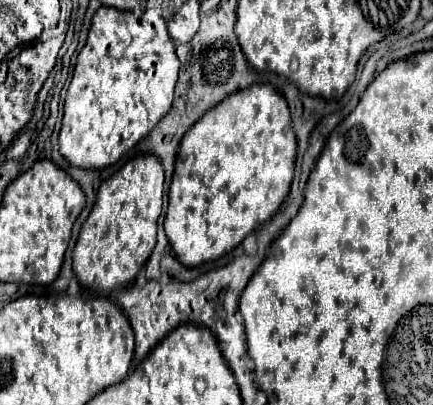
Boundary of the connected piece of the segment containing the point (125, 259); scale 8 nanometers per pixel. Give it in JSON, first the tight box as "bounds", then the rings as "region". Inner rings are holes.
{"bounds":[73,153,163,293],"region":[[[145,153],[125,167],[127,171],[117,171],[115,177],[99,187],[97,201],[81,227],[81,235],[73,249],[73,273],[83,287],[95,293],[111,293],[115,287],[129,285],[155,247],[163,197],[161,161],[155,155]]]}

